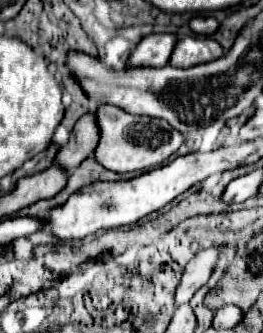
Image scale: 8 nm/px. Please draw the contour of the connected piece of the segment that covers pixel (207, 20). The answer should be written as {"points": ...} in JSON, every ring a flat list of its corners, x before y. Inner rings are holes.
{"points":[[192,17,188,25,198,35,212,35,218,29,218,21,214,17]]}

